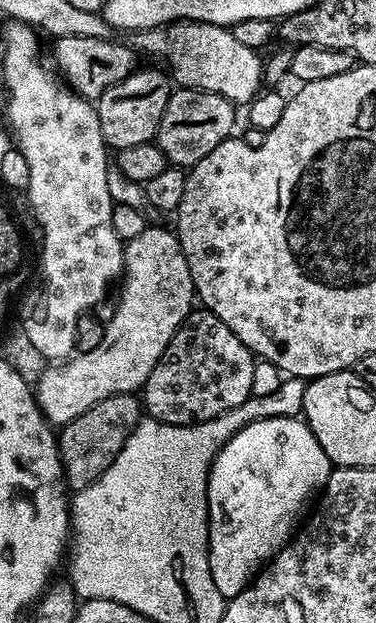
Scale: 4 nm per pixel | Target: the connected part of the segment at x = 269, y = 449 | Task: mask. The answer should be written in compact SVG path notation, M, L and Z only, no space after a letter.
M266 417L262 421L254 421L250 425L245 425L236 436L226 441L220 452L214 456L214 462L210 464L210 478L208 479L210 570L212 571L212 583L216 583L216 591L220 591L220 595L223 599L240 595L240 591L244 591L246 586L258 576L263 566L273 561L274 558L277 557L278 552L280 552L285 545L290 544L296 530L299 528L300 522L303 520L304 514L307 512L306 504L308 504L314 496L317 498L319 494L325 490L326 480L330 477L331 468L332 466L328 455L324 455L324 447L320 447L316 435L312 435L310 426L306 424L305 420L299 419L298 417Z

